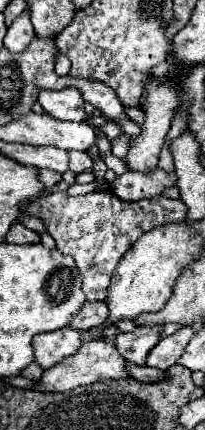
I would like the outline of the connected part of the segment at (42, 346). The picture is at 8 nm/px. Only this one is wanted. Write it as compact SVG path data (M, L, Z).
M66 326L62 330L54 330L48 334L38 334L32 338L36 364L40 368L50 368L66 356L76 354L78 346L82 346L80 332Z

